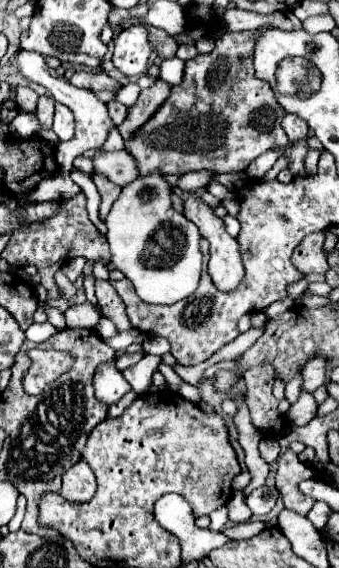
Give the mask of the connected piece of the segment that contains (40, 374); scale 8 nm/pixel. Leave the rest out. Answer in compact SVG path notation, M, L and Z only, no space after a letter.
M34 348L34 350L40 350L36 354L36 358L32 360L32 366L30 370L24 374L24 390L28 394L40 394L42 388L50 382L54 382L62 372L68 372L72 368L72 360L74 356L68 354L68 352L60 352L60 350L44 350L44 348Z

